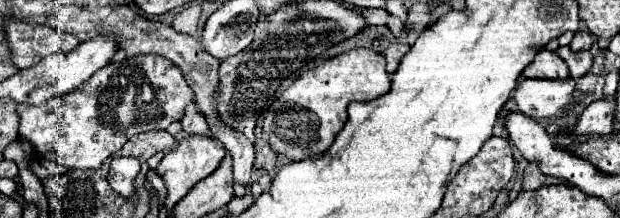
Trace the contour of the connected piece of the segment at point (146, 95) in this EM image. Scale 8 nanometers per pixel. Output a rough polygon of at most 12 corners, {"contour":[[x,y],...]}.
{"contour":[[142,54],[78,90],[18,104],[40,160],[100,168],[194,102],[182,70]]}

